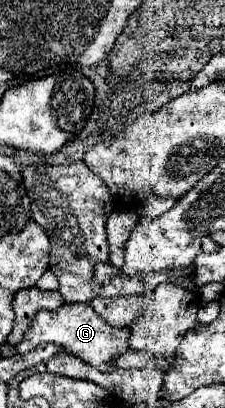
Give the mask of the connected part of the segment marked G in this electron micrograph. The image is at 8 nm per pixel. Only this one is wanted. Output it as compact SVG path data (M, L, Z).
M62 303L58 309L48 311L42 309L34 315L22 343L16 345L16 353L24 355L36 349L40 343L56 343L66 347L68 353L78 355L92 367L100 371L112 371L114 367L110 361L128 349L128 339L130 339L130 329L128 327L112 327L108 325L88 303Z

